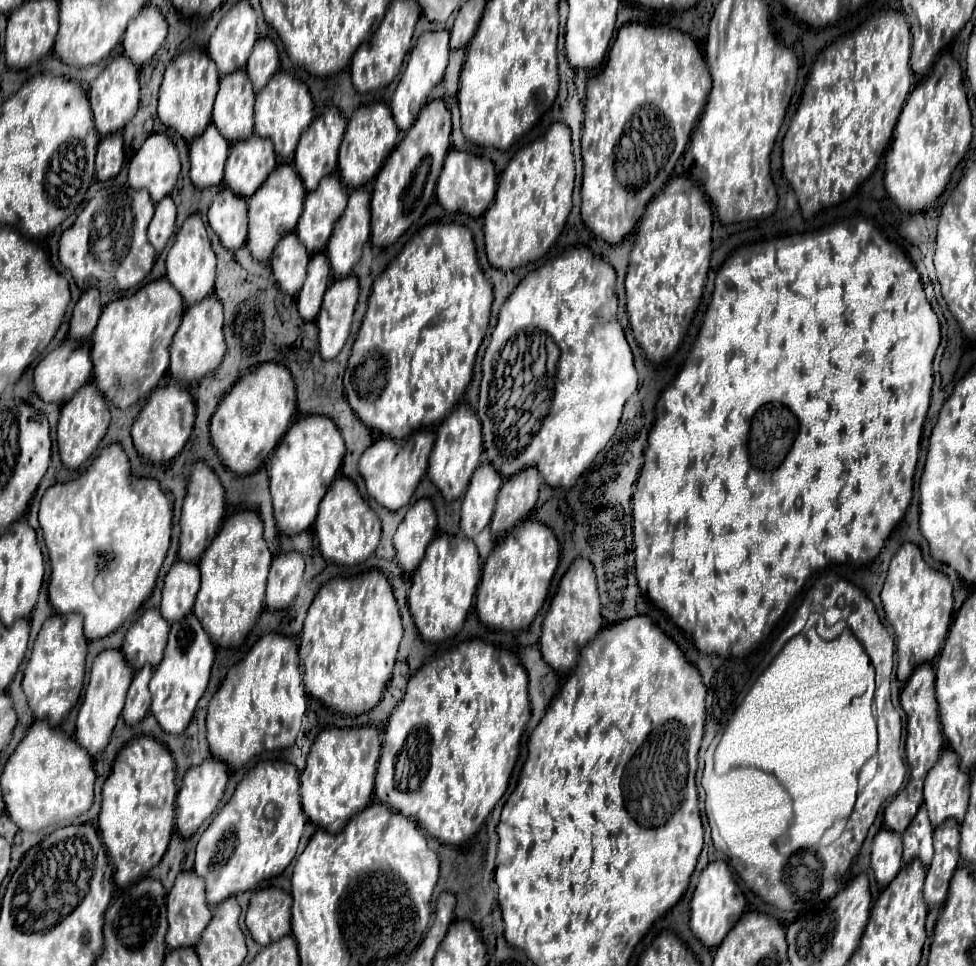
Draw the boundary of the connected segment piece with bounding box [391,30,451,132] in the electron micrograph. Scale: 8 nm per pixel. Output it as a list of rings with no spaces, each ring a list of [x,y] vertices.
[[[435,30],[435,32],[423,32],[419,38],[417,38],[417,44],[415,48],[411,50],[409,54],[409,60],[407,60],[407,66],[403,70],[403,76],[397,84],[397,90],[395,90],[395,96],[391,100],[391,108],[393,108],[393,118],[397,122],[397,126],[405,132],[415,116],[419,114],[419,110],[425,106],[427,102],[427,96],[431,92],[431,88],[443,78],[443,72],[445,72],[445,66],[447,66],[447,58],[449,58],[449,32],[447,30]]]

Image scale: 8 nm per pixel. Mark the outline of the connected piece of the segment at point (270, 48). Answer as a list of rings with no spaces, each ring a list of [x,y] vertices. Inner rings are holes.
[[[259,38],[245,68],[255,92],[259,92],[267,84],[267,80],[277,72],[277,68],[279,68],[277,46],[269,38]]]

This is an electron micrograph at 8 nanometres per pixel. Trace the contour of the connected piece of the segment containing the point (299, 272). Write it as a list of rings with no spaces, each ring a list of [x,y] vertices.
[[[295,232],[283,236],[279,240],[273,256],[271,256],[271,270],[273,278],[277,280],[279,288],[287,294],[297,294],[303,280],[305,280],[305,268],[309,262],[309,252],[303,248]]]

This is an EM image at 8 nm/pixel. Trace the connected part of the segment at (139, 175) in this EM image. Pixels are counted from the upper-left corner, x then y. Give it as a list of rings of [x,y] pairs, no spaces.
[[[151,134],[129,162],[129,186],[147,190],[153,202],[167,196],[181,172],[175,144],[163,134]]]

